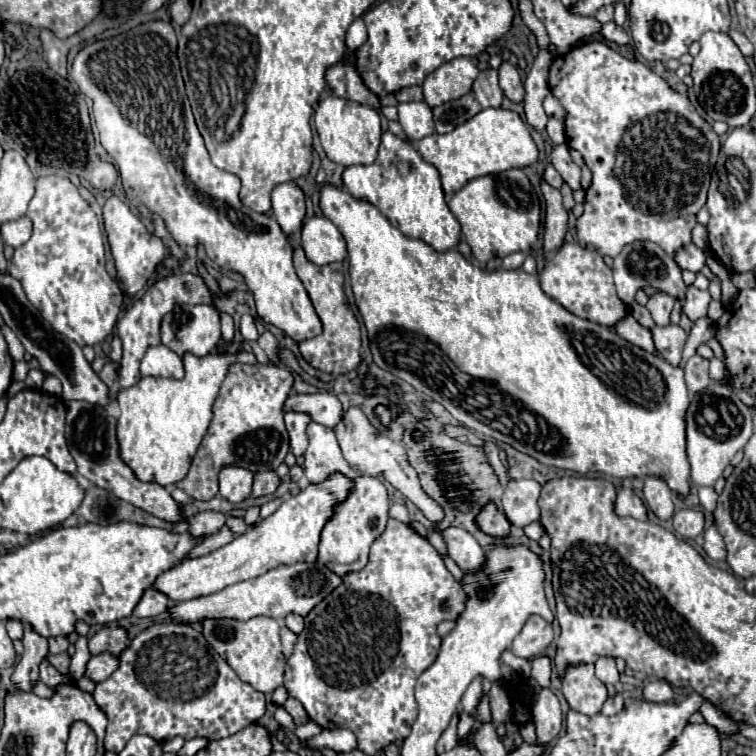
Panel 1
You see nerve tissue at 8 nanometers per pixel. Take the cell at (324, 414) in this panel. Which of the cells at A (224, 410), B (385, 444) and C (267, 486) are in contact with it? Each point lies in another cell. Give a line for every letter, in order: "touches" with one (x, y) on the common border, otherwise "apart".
A: touches (284, 402)
B: touches (340, 419)
C: apart

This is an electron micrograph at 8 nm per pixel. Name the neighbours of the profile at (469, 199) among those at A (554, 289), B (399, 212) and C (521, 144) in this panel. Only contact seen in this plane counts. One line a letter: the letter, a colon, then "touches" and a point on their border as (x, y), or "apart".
A: apart
B: touches (455, 218)
C: touches (482, 176)

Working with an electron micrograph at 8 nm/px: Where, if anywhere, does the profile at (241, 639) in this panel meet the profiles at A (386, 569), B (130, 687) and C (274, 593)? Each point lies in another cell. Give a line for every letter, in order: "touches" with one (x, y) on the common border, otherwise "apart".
A: touches (284, 671)
B: touches (231, 666)
C: touches (241, 620)

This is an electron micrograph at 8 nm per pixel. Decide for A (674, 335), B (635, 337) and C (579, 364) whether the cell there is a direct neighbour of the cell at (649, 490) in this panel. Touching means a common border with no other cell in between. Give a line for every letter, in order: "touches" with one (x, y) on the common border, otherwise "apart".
A: apart
B: apart
C: touches (663, 480)

